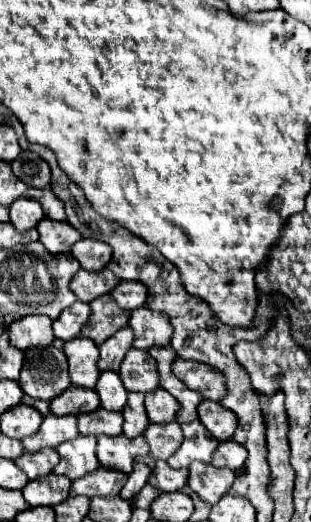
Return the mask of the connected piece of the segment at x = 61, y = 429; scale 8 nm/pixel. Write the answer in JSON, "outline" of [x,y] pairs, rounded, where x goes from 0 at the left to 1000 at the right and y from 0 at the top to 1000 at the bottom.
{"outline":[[[154,793],[129,816],[129,824],[109,835],[90,835],[71,843],[84,866],[116,866],[148,854],[180,858],[206,843],[232,843],[251,835],[244,828],[244,797],[174,797]]]}

